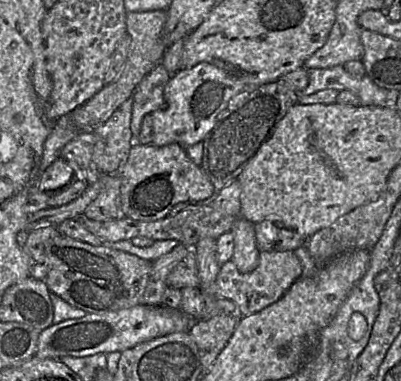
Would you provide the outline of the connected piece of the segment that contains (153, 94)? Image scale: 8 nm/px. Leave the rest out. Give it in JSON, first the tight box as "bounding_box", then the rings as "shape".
{"bounding_box":[130,63,170,142],"shape":[[[163,63],[158,64],[134,90],[131,96],[133,105],[130,128],[135,142],[138,142],[144,116],[162,106],[164,88],[170,77]]]}

